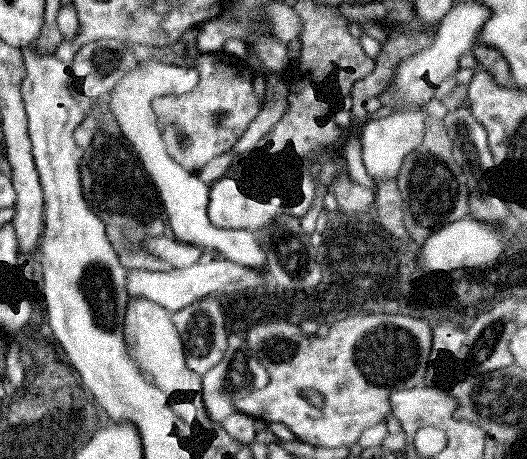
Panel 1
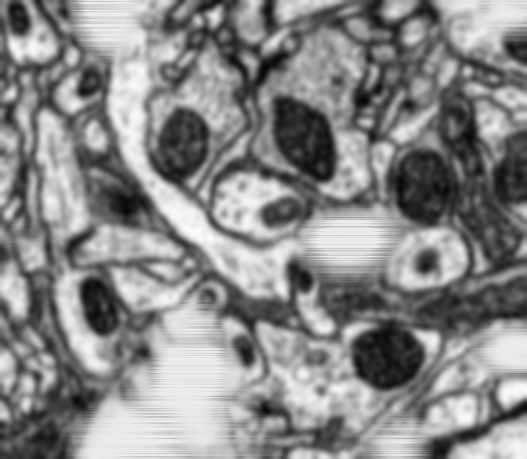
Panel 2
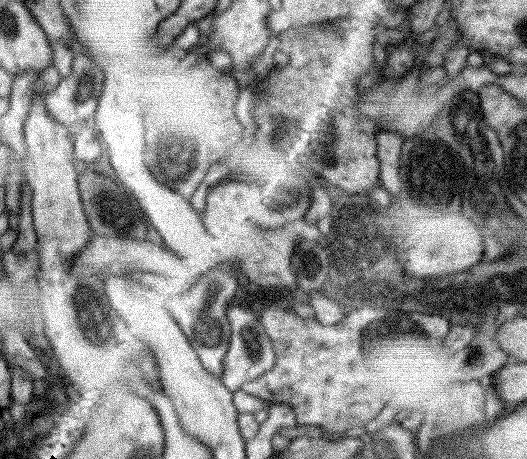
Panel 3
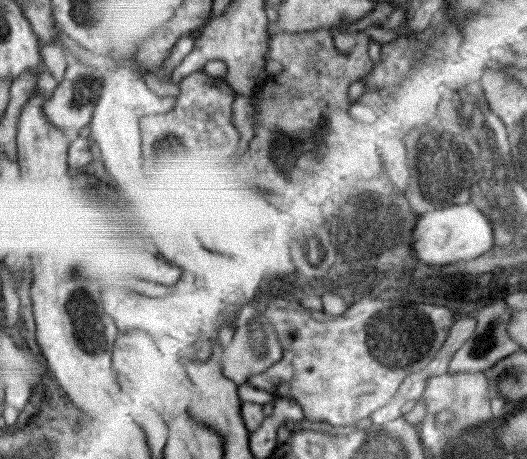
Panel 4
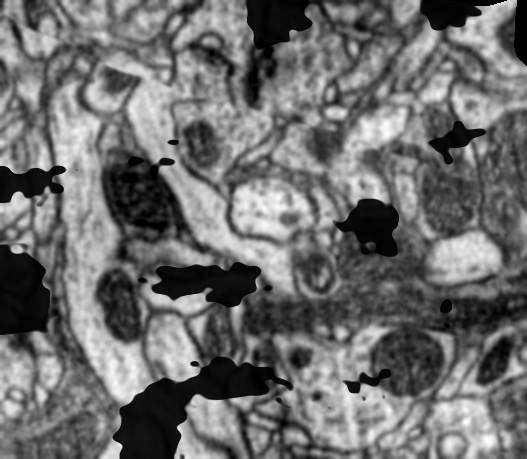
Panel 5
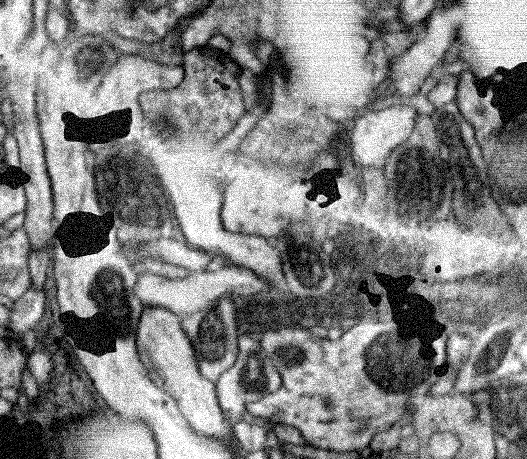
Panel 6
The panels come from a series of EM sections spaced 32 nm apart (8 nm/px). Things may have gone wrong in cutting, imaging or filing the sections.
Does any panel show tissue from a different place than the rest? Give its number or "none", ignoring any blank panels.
none

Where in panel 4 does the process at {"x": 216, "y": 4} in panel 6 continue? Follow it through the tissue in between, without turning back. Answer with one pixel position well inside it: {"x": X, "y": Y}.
{"x": 240, "y": 38}

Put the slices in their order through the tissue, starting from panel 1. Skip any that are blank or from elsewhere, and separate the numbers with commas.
1, 6, 5, 4, 3, 2

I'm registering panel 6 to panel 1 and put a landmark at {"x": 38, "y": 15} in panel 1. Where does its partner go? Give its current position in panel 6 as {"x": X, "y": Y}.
{"x": 26, "y": 11}

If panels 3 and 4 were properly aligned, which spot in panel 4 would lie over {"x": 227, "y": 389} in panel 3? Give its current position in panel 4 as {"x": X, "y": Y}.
{"x": 232, "y": 380}

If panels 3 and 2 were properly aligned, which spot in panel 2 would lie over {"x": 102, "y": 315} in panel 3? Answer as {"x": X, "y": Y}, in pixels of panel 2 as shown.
{"x": 109, "y": 303}

